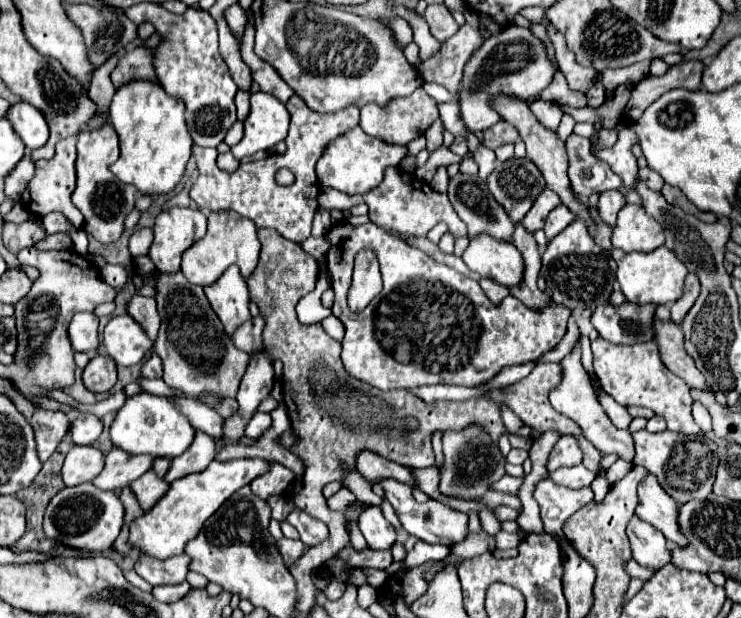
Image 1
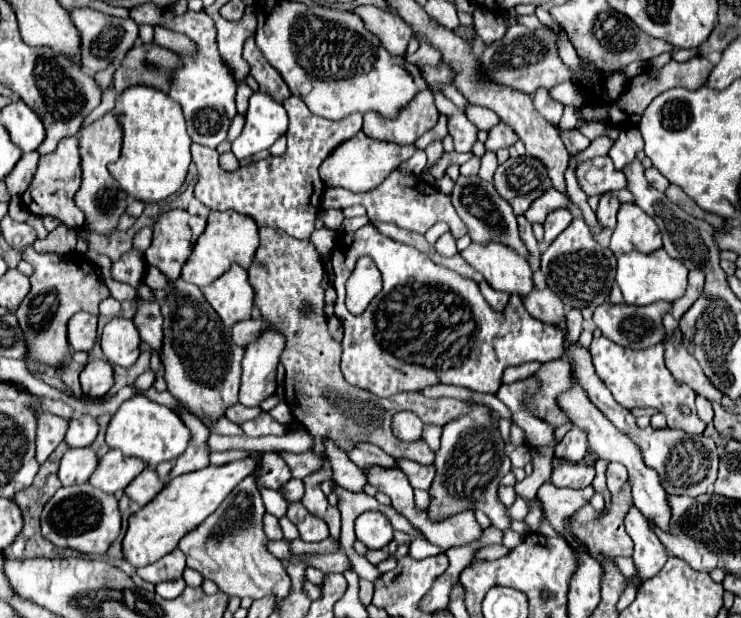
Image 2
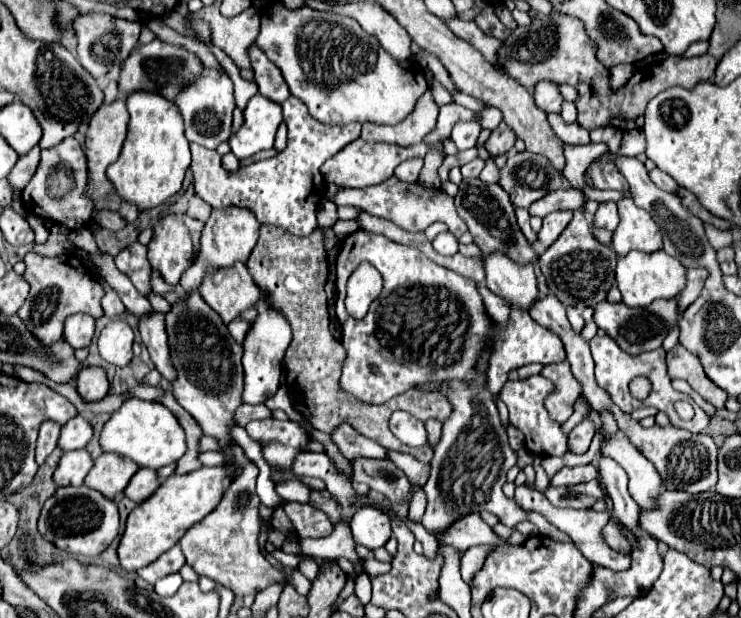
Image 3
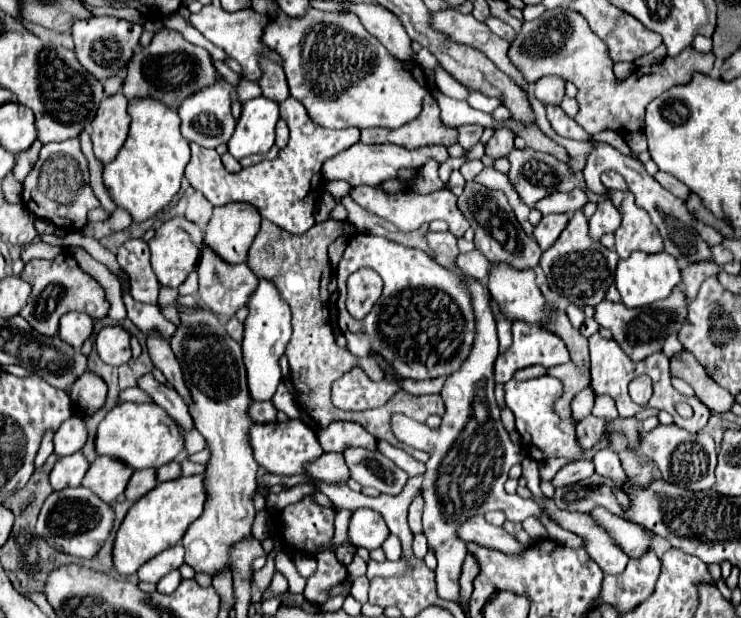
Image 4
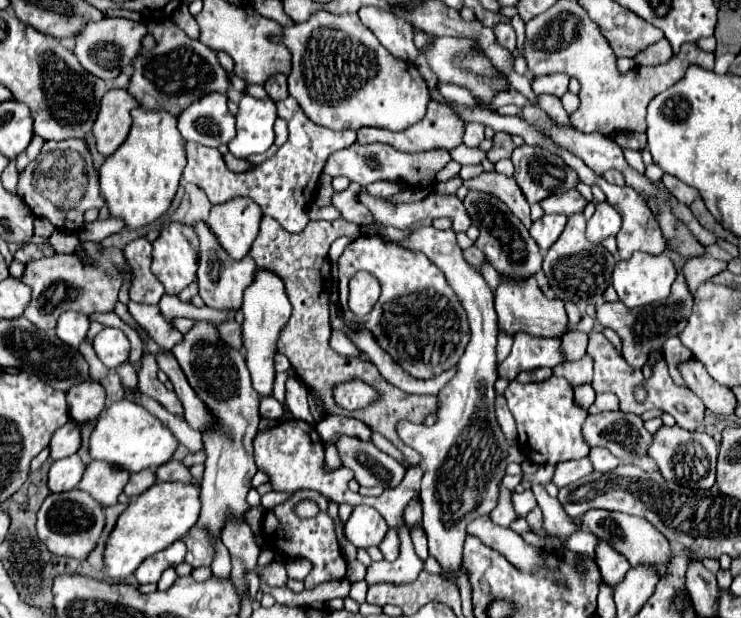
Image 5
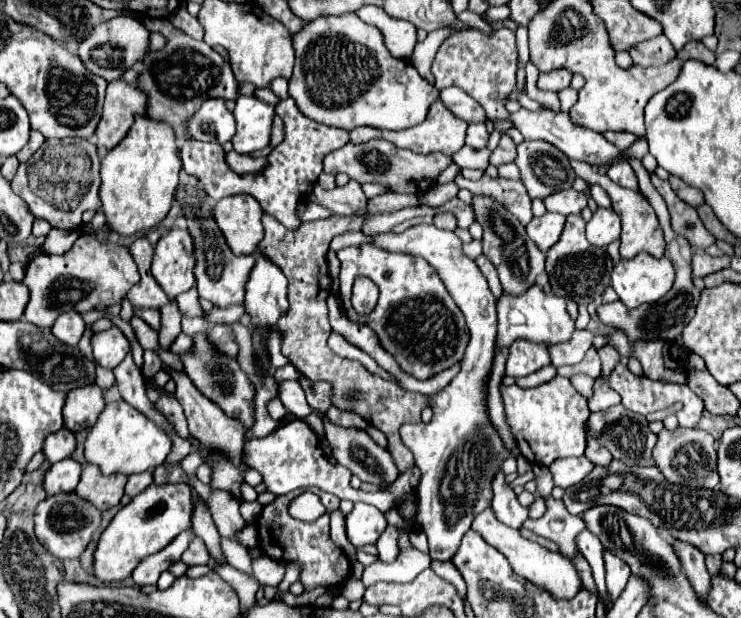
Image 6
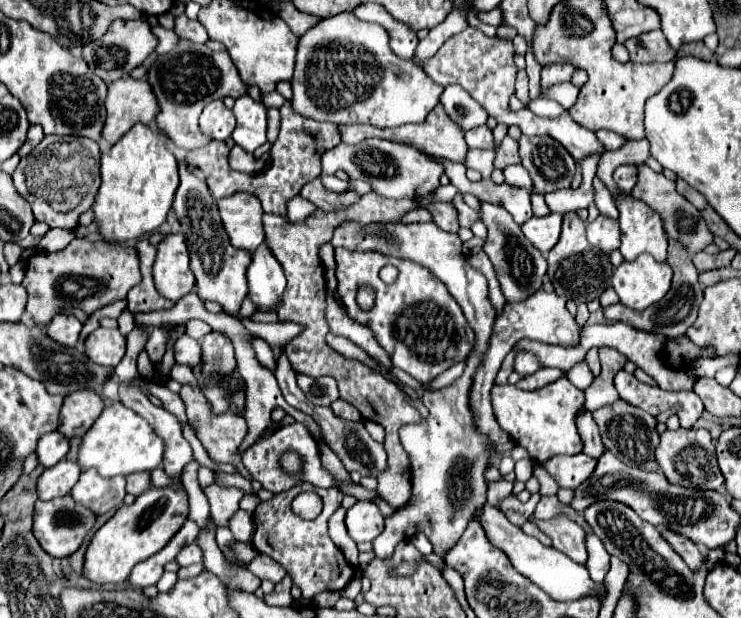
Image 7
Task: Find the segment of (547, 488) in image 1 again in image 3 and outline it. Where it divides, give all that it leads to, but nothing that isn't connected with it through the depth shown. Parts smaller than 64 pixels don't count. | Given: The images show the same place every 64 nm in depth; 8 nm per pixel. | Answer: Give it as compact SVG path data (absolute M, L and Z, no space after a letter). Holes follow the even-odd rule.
M594 478L576 486L550 486L546 490L546 498L558 508L592 508L592 504L598 500L606 500L606 494L600 486L600 480Z

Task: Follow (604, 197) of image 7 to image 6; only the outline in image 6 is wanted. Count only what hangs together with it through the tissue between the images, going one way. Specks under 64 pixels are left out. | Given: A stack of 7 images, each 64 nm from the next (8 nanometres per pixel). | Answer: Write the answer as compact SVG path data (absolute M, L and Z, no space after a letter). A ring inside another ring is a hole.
M599 185L591 186L591 196L599 207L612 208L612 203L606 191Z

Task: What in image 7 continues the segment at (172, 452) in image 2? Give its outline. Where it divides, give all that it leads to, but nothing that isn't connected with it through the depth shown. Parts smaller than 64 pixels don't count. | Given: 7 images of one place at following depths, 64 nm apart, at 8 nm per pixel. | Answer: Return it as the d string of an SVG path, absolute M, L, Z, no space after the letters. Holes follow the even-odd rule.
M114 402L104 408L100 418L94 422L90 432L82 438L82 444L78 448L78 466L80 470L96 468L100 476L128 476L134 472L154 470L162 462L164 444L162 440L152 432L150 424L136 416L130 408L126 408L120 402Z

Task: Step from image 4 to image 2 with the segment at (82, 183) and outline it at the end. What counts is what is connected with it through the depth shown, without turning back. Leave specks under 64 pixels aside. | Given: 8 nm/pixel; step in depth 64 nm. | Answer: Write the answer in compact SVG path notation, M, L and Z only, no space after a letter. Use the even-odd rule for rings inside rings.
M76 136L64 138L64 140L60 140L60 144L54 152L40 156L38 170L34 174L34 180L32 180L30 188L24 192L22 202L28 208L28 212L32 212L36 216L54 216L64 226L82 230L84 222L86 222L86 216L74 202L74 194L78 192L80 184L82 184L82 168L80 168L78 138Z

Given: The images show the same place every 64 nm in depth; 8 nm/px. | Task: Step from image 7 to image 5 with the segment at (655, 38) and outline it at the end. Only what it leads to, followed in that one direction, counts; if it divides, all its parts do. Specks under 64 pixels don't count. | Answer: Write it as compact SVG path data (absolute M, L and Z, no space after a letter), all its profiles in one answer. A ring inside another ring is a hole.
M662 38L660 42L656 44L650 44L648 48L644 48L642 52L638 52L634 56L634 62L638 66L658 66L658 64L664 64L668 62L670 58L674 56L672 48L670 48L670 42L666 38Z

